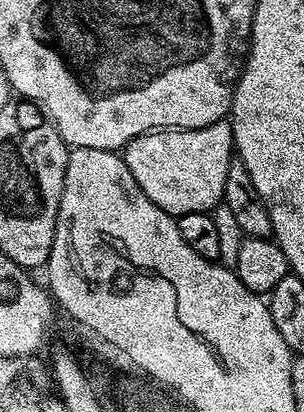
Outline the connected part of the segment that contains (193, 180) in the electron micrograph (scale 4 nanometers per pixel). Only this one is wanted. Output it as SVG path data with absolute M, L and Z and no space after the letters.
M222 119L198 129L162 129L144 133L125 146L123 156L131 175L135 175L135 183L143 187L147 199L151 199L151 203L159 206L164 213L174 219L188 213L207 213L222 204L225 196L227 167L235 160L233 127L228 120Z

